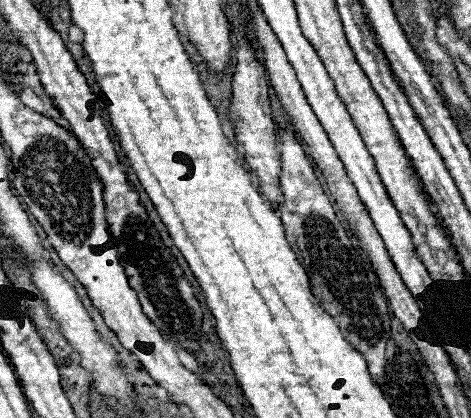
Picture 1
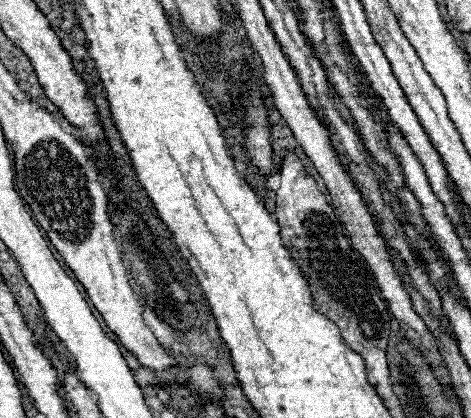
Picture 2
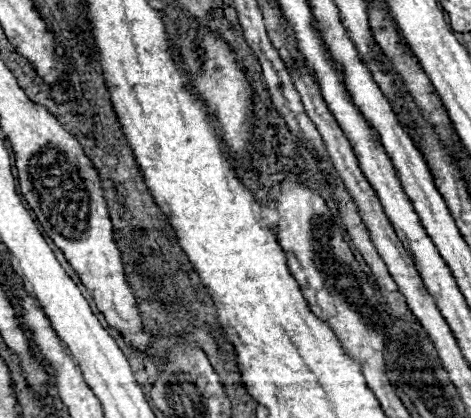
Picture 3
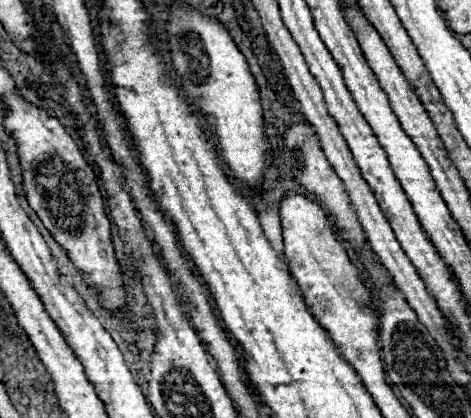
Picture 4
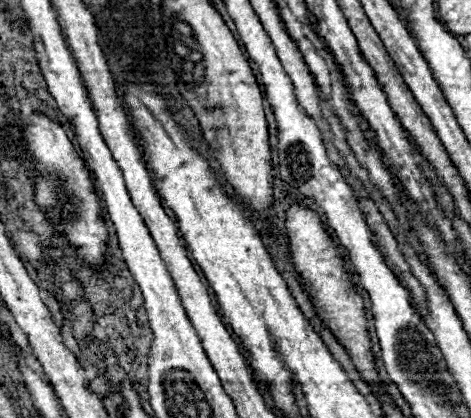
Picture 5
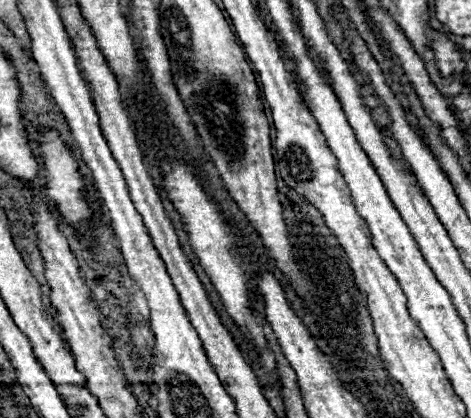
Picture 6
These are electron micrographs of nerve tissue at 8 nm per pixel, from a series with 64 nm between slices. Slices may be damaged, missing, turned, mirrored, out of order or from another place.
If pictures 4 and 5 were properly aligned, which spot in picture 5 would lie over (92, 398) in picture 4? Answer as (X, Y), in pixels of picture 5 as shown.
(92, 398)

